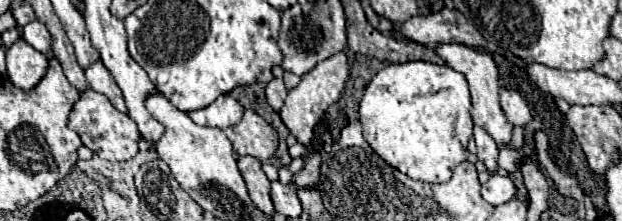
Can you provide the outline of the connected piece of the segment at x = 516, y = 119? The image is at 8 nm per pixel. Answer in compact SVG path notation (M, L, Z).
M501 89L501 107L509 119L509 123L525 127L531 121L531 111L527 101L513 89Z

